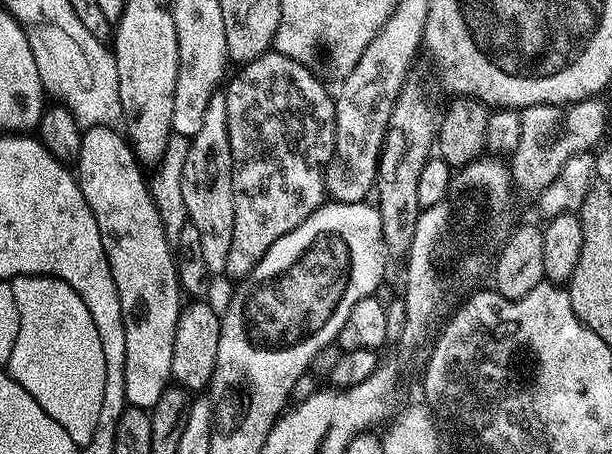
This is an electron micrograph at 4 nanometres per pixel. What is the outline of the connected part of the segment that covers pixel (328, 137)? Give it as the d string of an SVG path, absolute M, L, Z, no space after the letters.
M274 49L268 51L266 55L242 64L236 71L239 72L235 76L232 74L226 80L225 90L222 94L225 97L229 149L233 153L233 165L231 166L231 172L233 173L233 241L229 244L229 261L227 262L226 274L228 276L232 275L232 280L238 281L251 272L253 265L257 265L257 261L261 261L261 257L265 257L269 245L273 245L273 241L277 241L277 237L285 237L285 233L297 229L297 225L301 225L301 221L305 221L305 217L309 217L309 213L313 213L323 206L325 202L323 172L327 163L335 156L335 100L332 92L327 92L328 84L316 72L310 71L308 67L293 61L289 57L280 55Z

